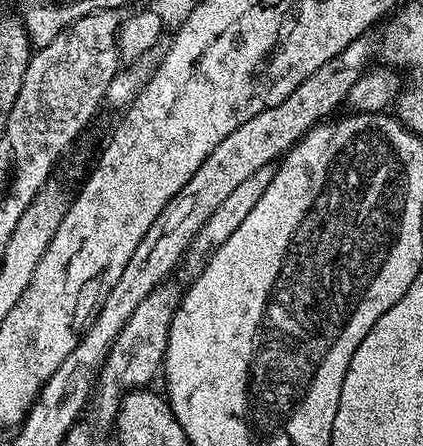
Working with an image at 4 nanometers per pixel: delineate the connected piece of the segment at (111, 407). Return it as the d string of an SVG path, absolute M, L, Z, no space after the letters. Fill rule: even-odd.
M170 284L157 286L144 296L144 300L140 300L140 304L136 304L136 312L128 316L128 324L120 328L102 361L101 369L97 371L96 385L92 390L92 408L94 406L94 414L100 421L113 423L117 419L122 397L130 390L149 387L157 374L159 377L166 357L172 316L179 301L179 291L174 291Z

